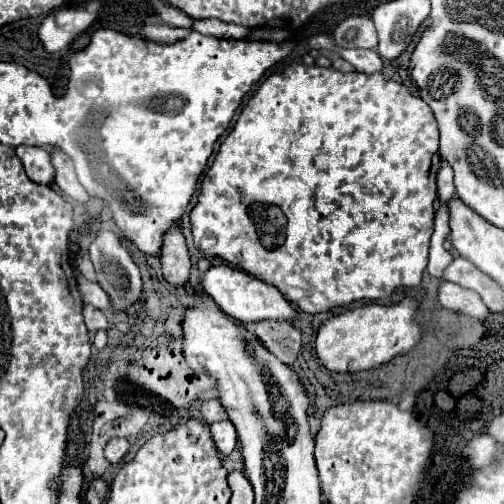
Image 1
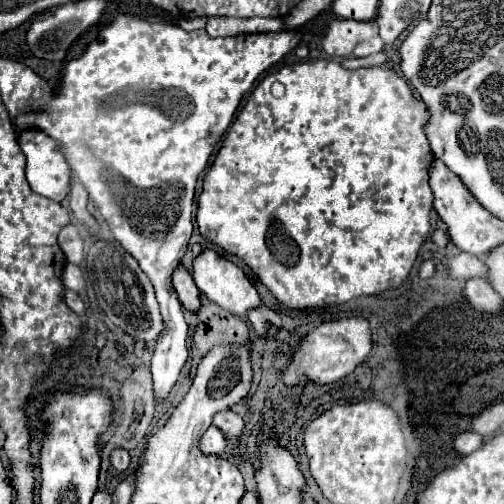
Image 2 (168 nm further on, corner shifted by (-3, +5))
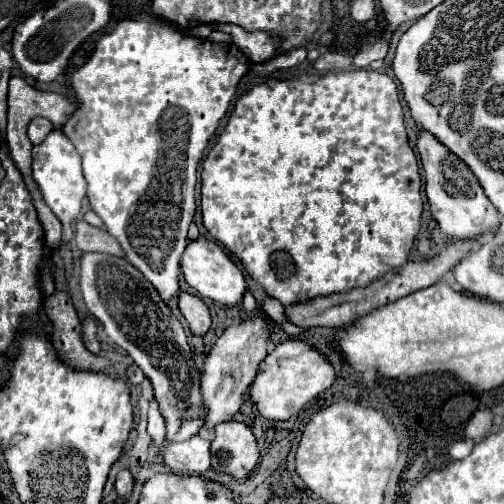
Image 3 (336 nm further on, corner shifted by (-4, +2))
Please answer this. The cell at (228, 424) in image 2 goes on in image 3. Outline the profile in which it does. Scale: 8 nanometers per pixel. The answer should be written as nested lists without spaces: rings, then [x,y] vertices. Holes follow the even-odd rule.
[[[226,421],[214,427],[216,437],[210,445],[212,471],[238,483],[250,479],[258,465],[260,451],[252,431],[238,421]]]

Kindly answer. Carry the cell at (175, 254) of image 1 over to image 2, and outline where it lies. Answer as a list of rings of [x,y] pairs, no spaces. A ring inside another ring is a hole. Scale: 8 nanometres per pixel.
[[[179,264],[179,268],[173,272],[173,286],[185,308],[195,312],[201,306],[199,304],[199,288],[183,264]]]

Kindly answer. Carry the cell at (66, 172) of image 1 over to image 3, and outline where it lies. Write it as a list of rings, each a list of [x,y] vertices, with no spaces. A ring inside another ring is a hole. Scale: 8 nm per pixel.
[[[78,221],[76,225],[76,245],[80,251],[96,251],[96,253],[108,253],[114,257],[124,257],[124,251],[108,231],[88,225],[86,221]]]

